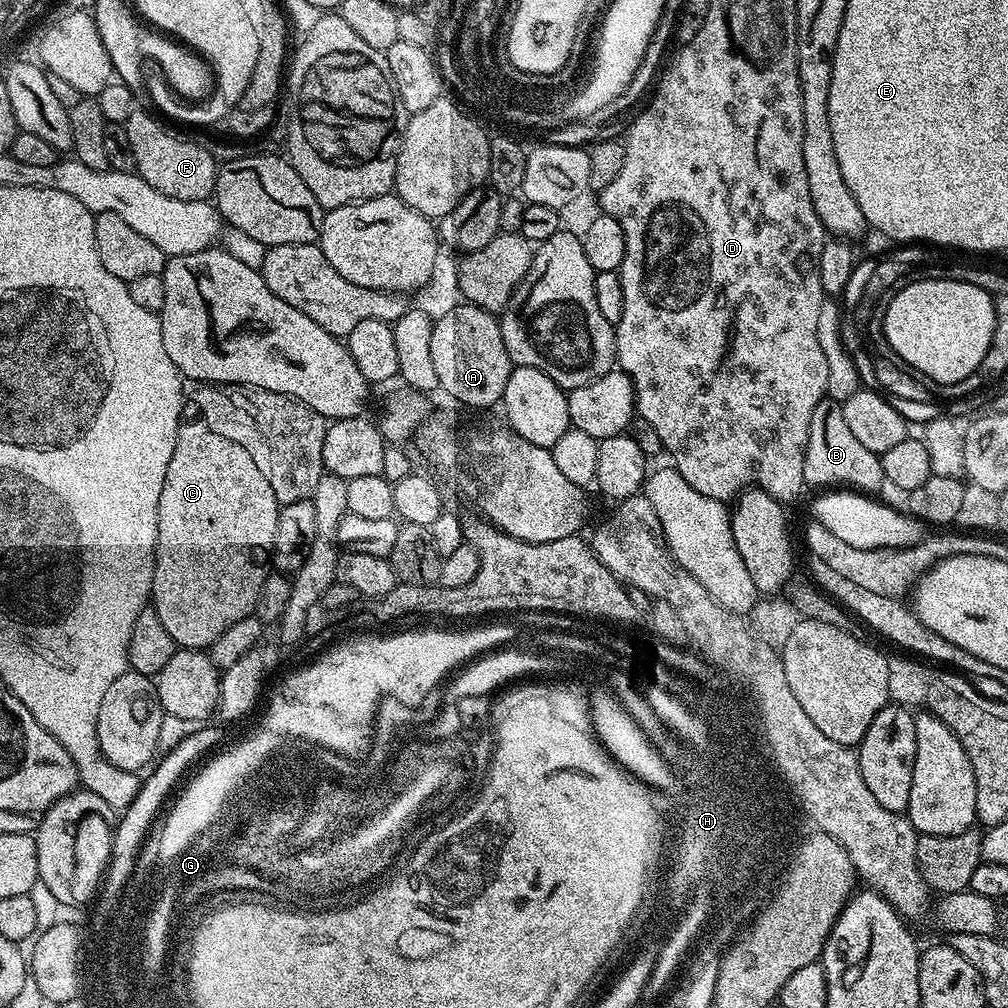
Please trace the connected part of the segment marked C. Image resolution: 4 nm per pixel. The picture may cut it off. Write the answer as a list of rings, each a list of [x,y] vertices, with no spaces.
[[[196,418],[189,422],[181,423],[178,430],[178,438],[174,446],[174,454],[170,458],[170,466],[166,466],[166,478],[162,486],[162,494],[158,498],[158,538],[156,539],[156,569],[152,575],[151,607],[156,609],[158,618],[162,618],[162,626],[174,638],[174,642],[181,648],[207,649],[217,638],[234,622],[253,615],[256,603],[260,597],[260,591],[264,580],[270,574],[270,561],[272,547],[274,546],[274,530],[278,530],[278,514],[282,505],[277,502],[274,490],[258,470],[254,458],[247,453],[237,442],[222,438],[214,434],[210,426],[202,418]]]

